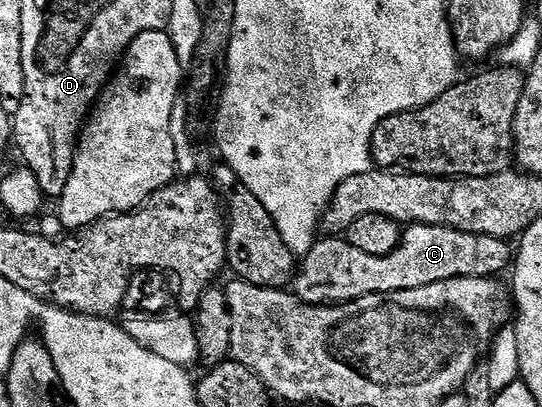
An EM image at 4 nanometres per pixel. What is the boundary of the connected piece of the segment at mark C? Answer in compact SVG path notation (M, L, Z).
M426 224L408 225L401 233L397 248L385 257L363 254L351 246L345 238L321 238L313 249L300 261L295 272L291 288L303 304L345 304L349 300L358 300L367 294L387 294L395 290L415 290L415 286L431 286L431 282L443 282L447 278L464 276L496 277L510 267L515 252L510 241L500 240L494 236L480 236L455 228L427 226Z

